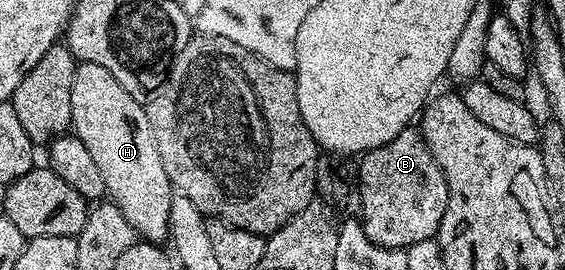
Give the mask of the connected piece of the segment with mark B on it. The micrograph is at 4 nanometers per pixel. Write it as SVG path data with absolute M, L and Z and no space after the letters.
M410 127L399 131L399 135L395 139L391 139L391 143L383 143L379 147L370 149L368 153L364 154L360 158L361 166L358 167L357 173L355 172L355 181L357 187L357 196L359 198L359 209L361 205L361 214L359 214L360 220L365 227L365 237L371 239L371 243L376 245L382 245L388 249L400 249L404 250L406 247L413 245L417 241L428 241L436 238L437 228L439 223L443 219L445 214L445 208L447 207L447 199L449 198L449 183L445 179L445 172L437 165L437 160L431 155L431 151L427 147L424 137L416 128Z

